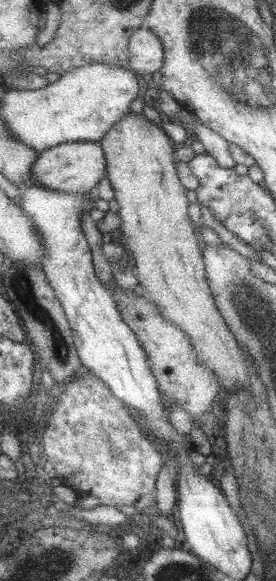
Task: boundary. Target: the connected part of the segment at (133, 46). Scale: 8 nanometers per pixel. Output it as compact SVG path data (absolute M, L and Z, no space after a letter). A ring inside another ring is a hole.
M143 26L130 41L130 67L137 73L161 72L166 59L166 50L161 38Z

